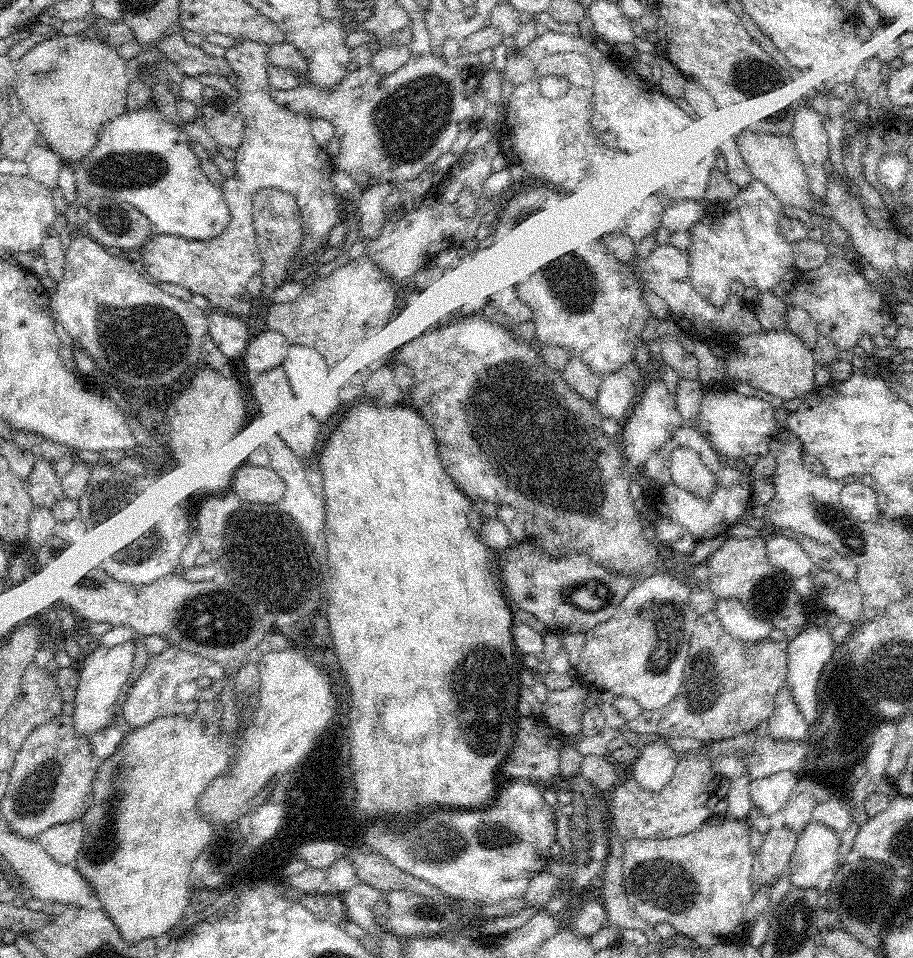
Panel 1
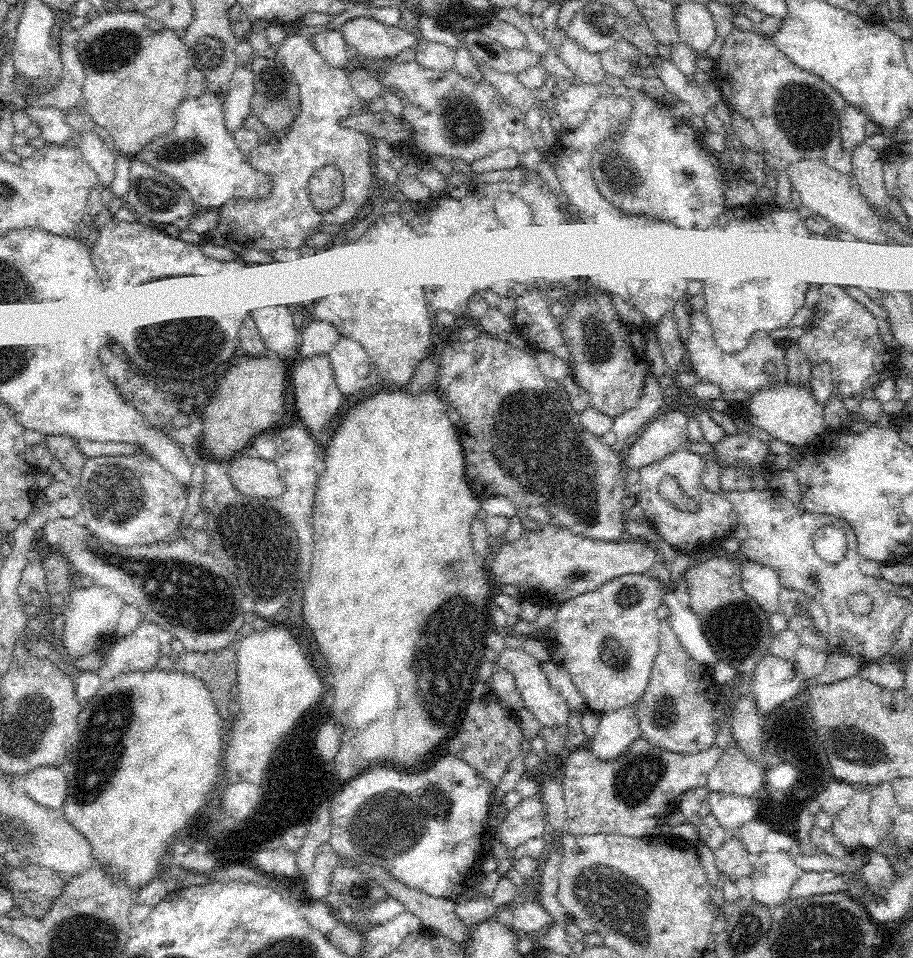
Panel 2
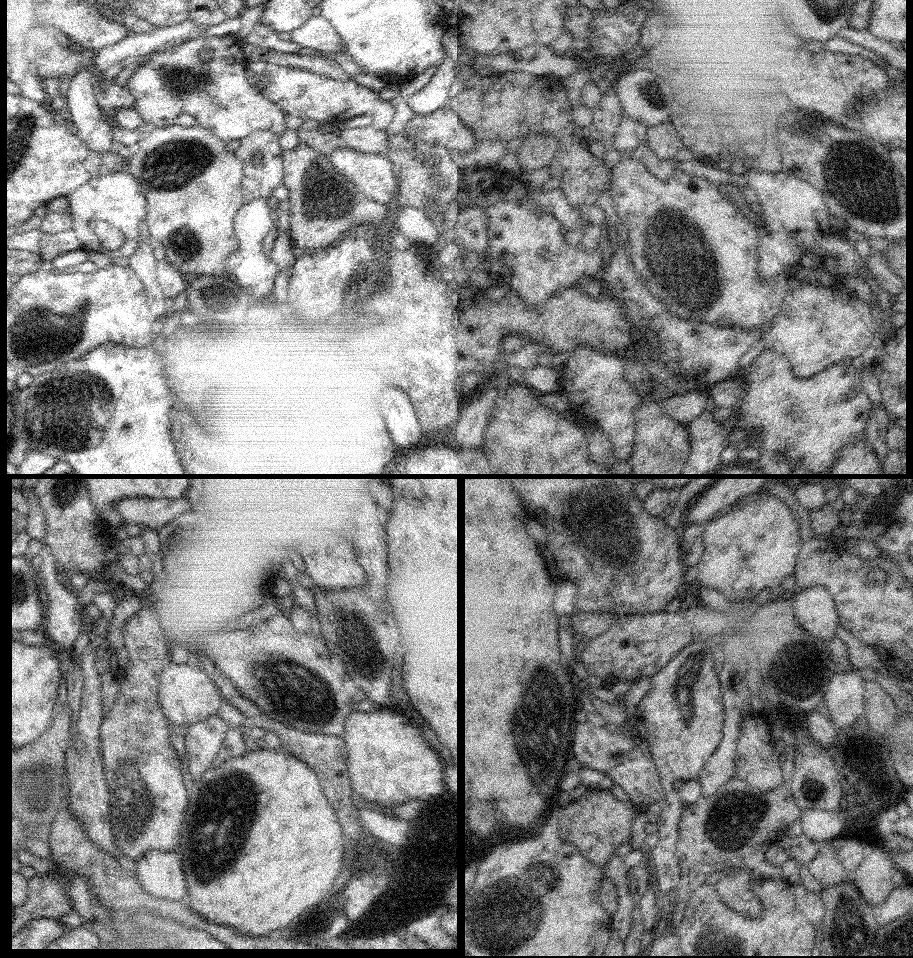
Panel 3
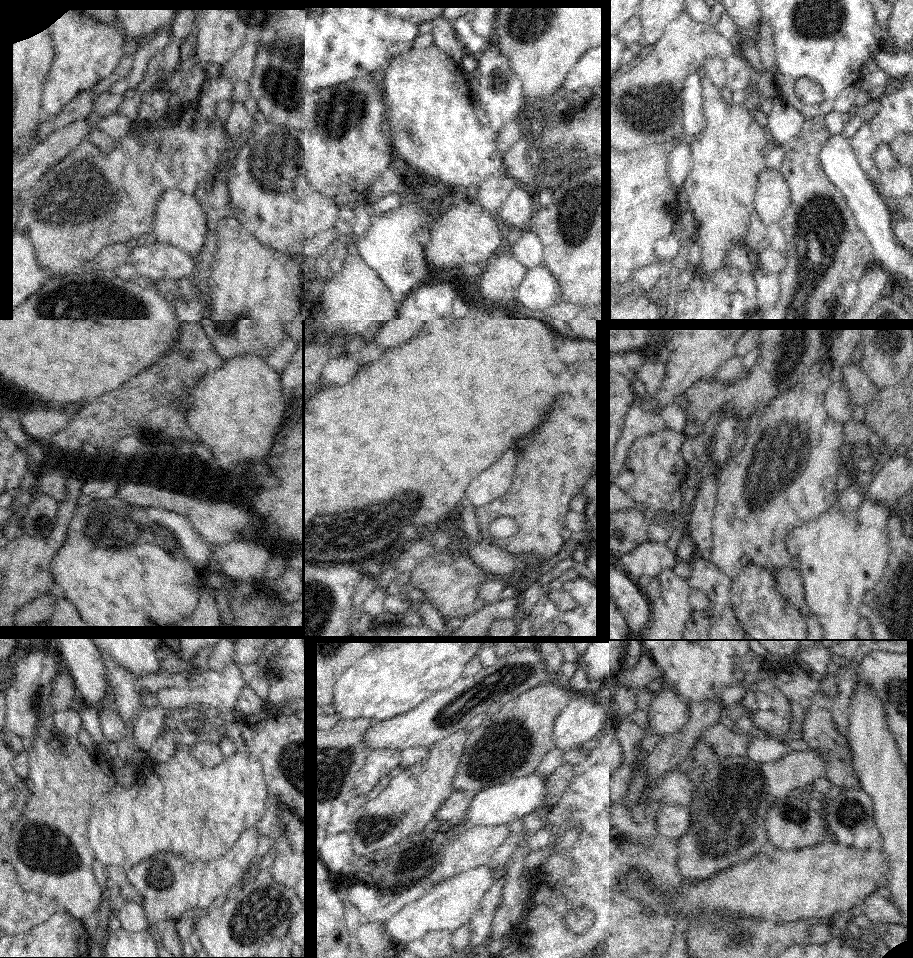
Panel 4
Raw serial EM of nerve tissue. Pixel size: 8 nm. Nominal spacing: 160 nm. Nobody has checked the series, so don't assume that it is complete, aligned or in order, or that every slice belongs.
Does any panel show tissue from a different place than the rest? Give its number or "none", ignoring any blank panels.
none

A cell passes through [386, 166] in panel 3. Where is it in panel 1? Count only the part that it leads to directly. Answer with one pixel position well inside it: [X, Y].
[278, 153]

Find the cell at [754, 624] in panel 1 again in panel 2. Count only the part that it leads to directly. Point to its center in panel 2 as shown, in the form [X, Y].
[685, 621]

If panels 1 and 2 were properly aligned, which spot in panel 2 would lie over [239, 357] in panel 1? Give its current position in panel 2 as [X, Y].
[279, 357]

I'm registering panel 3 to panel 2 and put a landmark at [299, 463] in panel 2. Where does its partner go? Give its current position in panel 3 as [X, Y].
[366, 536]

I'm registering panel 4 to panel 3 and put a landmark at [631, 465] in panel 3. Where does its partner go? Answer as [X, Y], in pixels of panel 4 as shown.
[617, 501]

